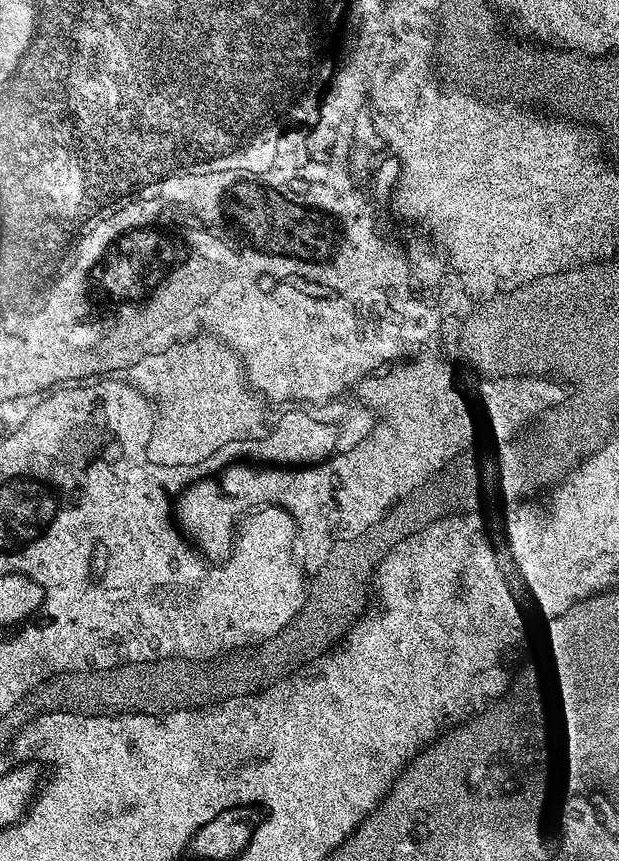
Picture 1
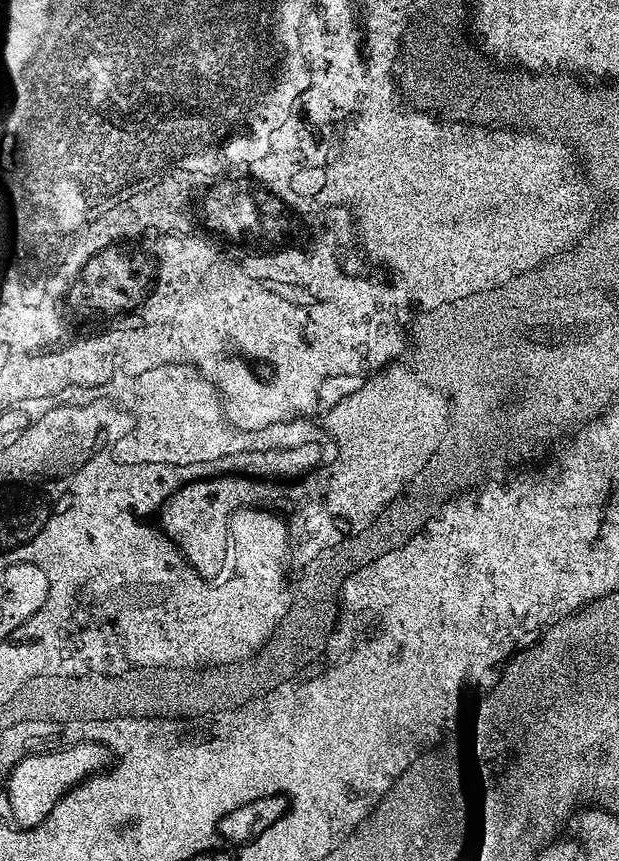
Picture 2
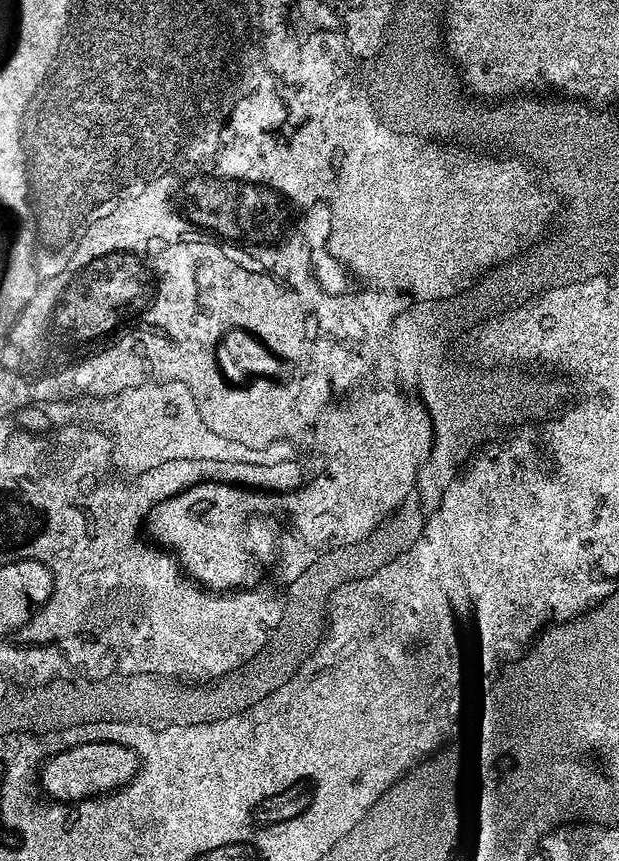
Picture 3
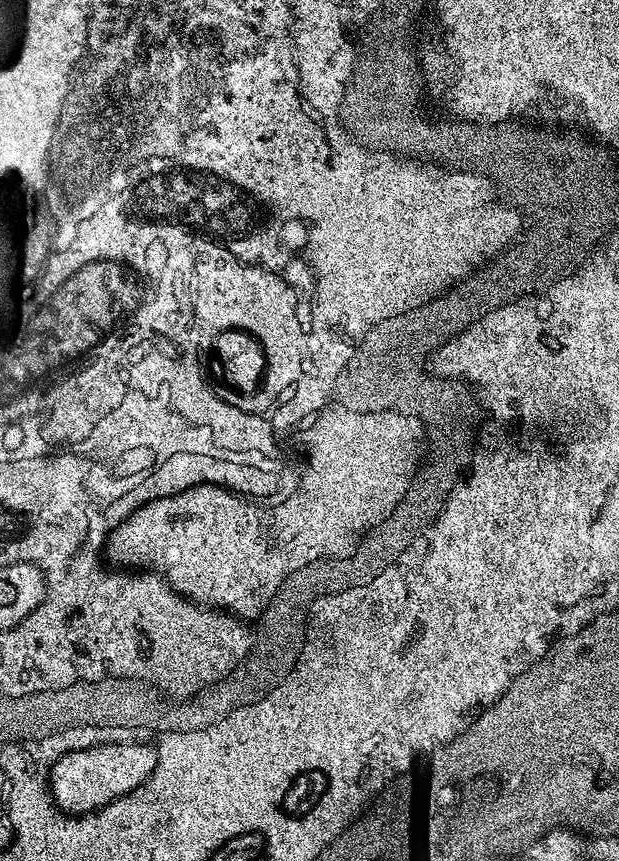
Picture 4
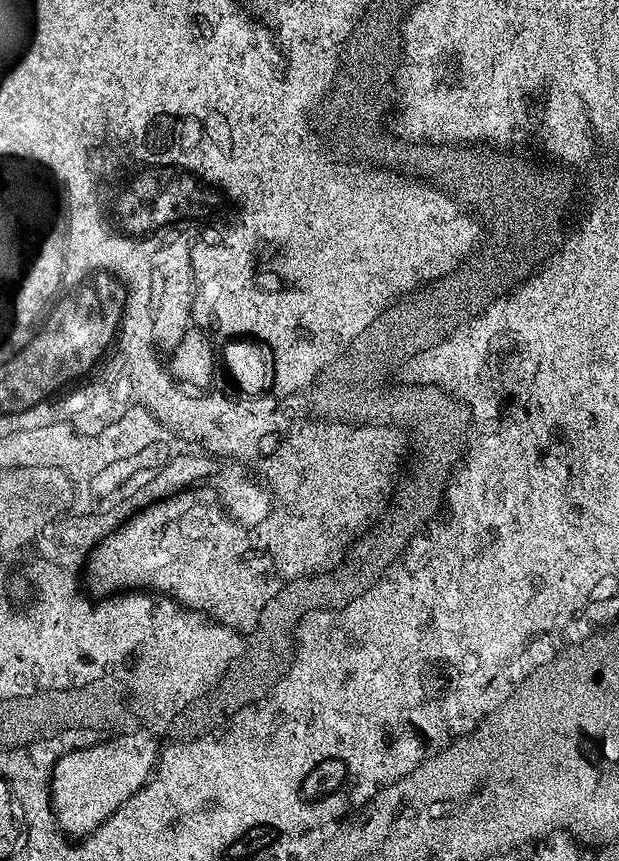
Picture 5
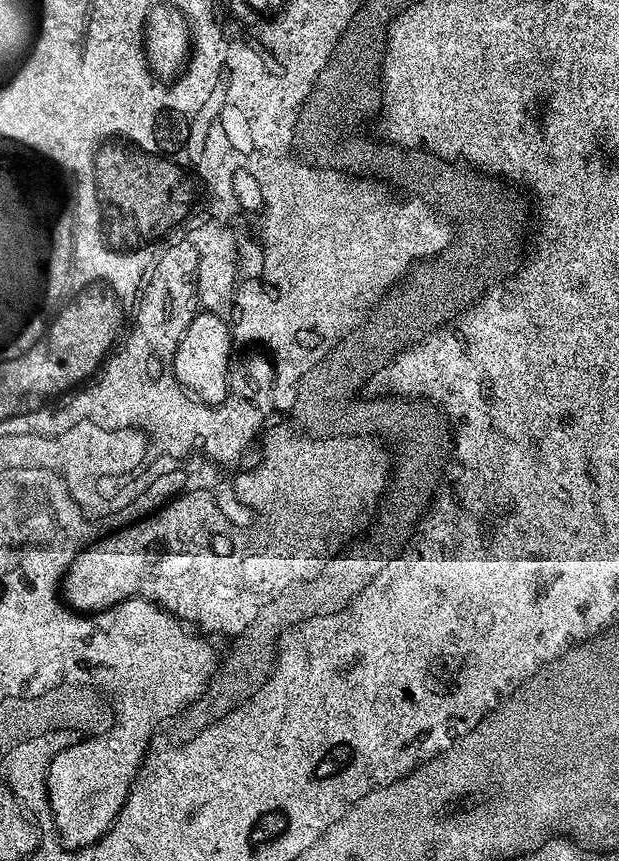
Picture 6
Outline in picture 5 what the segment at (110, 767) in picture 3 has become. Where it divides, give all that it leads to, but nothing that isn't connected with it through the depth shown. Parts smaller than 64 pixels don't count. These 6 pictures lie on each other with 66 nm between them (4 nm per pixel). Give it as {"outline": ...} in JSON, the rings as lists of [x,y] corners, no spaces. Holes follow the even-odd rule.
{"outline":[[[92,750],[66,758],[56,772],[56,786],[50,792],[50,806],[60,831],[71,839],[80,840],[90,836],[106,818],[117,811],[116,804],[122,796],[116,796],[116,788],[108,786],[110,776],[104,776],[102,766],[102,750]]]}

